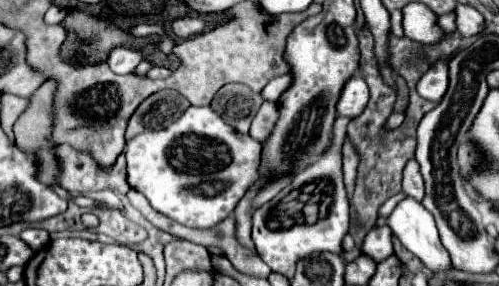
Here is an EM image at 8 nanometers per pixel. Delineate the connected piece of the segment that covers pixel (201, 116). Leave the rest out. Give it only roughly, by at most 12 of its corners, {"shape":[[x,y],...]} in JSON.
{"shape":[[210,107],[126,143],[130,187],[186,227],[230,217],[262,145]]}

